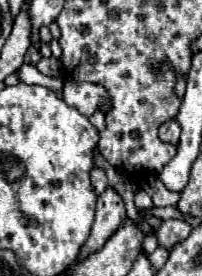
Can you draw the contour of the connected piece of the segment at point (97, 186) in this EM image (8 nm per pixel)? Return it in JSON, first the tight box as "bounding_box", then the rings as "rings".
{"bounding_box":[90,168,108,196],"rings":[[[92,168],[92,172],[90,172],[90,182],[92,182],[92,190],[96,192],[96,196],[102,194],[102,192],[106,190],[106,186],[108,186],[106,174],[104,174],[104,170],[100,170],[100,168]]]}

